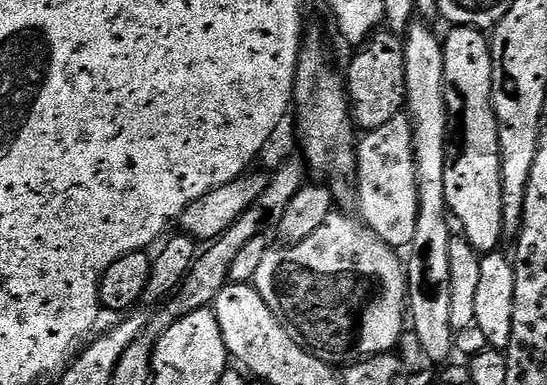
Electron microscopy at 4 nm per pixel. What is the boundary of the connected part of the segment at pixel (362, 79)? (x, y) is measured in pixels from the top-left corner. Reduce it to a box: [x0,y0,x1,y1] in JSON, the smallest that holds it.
[346,31,406,130]

